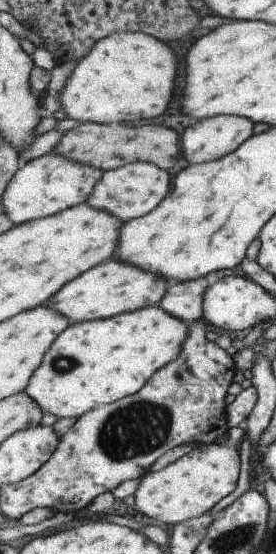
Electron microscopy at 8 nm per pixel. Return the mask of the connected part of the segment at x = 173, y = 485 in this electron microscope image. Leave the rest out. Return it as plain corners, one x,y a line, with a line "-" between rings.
229,442
224,443
224,445
199,446
196,449
192,449
190,453
179,457
168,467
162,468
160,471
148,472
141,478
139,486
134,493
135,506
142,515
173,526
206,514
210,509
214,509
222,499
226,499
228,495
232,495
236,491
238,479
240,479
240,453
238,450
237,445

